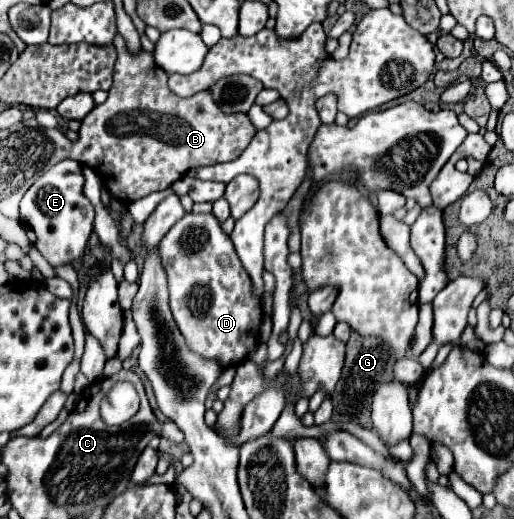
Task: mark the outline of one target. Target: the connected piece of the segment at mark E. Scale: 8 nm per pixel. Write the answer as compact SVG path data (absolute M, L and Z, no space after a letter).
M61 160L47 170L21 200L21 224L33 246L41 250L51 266L71 264L85 250L93 232L93 206L83 194L83 166L75 160Z

